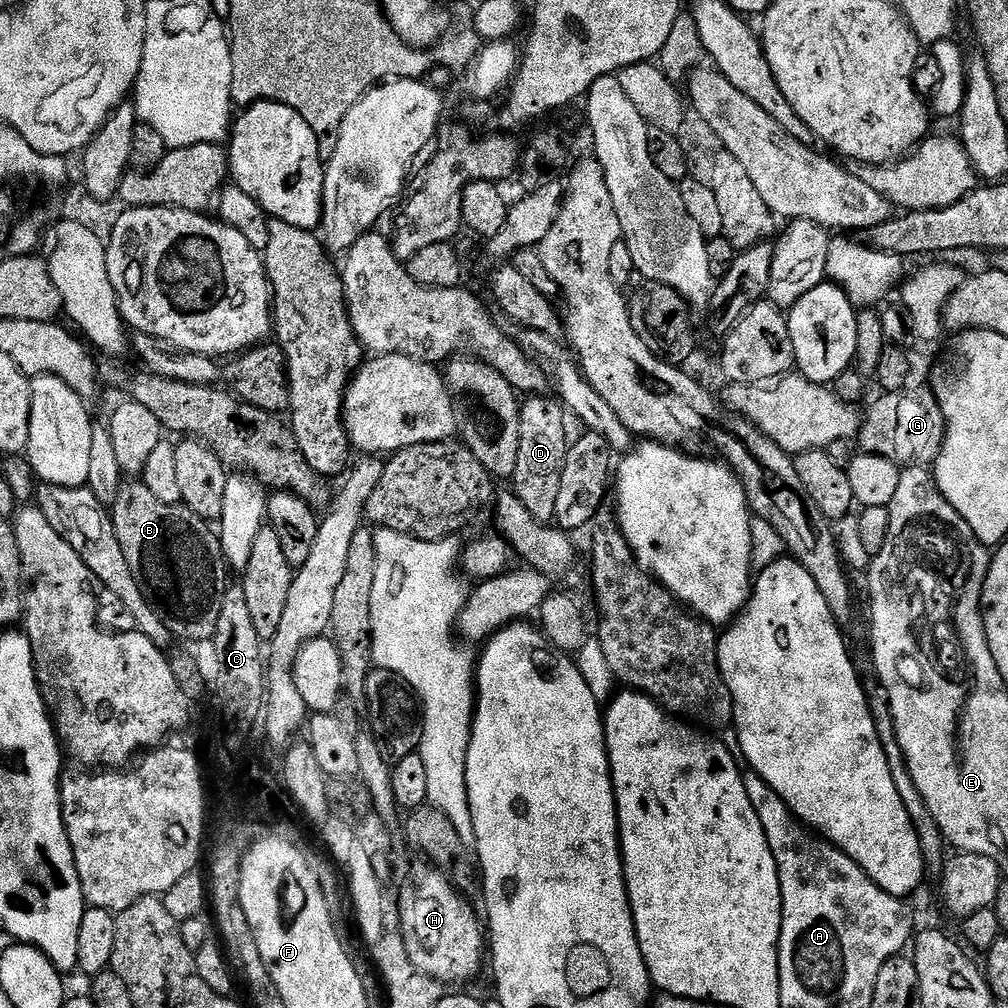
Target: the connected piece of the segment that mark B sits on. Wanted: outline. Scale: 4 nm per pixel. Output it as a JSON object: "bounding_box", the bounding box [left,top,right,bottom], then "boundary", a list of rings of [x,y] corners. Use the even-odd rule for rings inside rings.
{"bounding_box":[110,478,226,642],"boundary":[[[132,478],[121,483],[117,500],[110,507],[114,534],[118,534],[118,542],[122,546],[122,554],[126,554],[126,563],[130,566],[130,574],[134,574],[134,582],[138,582],[138,590],[142,590],[142,598],[160,619],[167,624],[173,637],[193,642],[211,639],[218,626],[223,596],[226,589],[224,570],[225,558],[220,549],[220,537],[210,529],[209,521],[199,517],[193,508],[181,506],[179,503],[163,504],[139,479]]]}

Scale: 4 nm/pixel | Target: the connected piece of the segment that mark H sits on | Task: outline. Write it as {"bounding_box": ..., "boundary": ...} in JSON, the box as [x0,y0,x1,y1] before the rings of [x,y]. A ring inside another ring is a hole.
{"bounding_box":[398,862,486,986],"boundary":[[[419,862],[420,864],[416,864],[412,869],[408,872],[408,877],[405,878],[404,881],[400,884],[400,925],[398,925],[398,931],[400,937],[404,940],[404,945],[406,946],[406,954],[410,958],[410,962],[414,962],[414,966],[416,969],[421,972],[424,976],[429,976],[432,980],[439,980],[441,985],[448,986],[448,984],[464,984],[467,980],[472,980],[476,975],[480,972],[480,963],[485,963],[486,960],[486,932],[482,927],[482,920],[476,917],[476,912],[471,908],[470,905],[467,904],[466,901],[463,900],[462,897],[456,893],[457,885],[453,883],[451,879],[450,881],[444,877],[445,873],[441,871],[441,869],[433,866],[428,862]]]}

